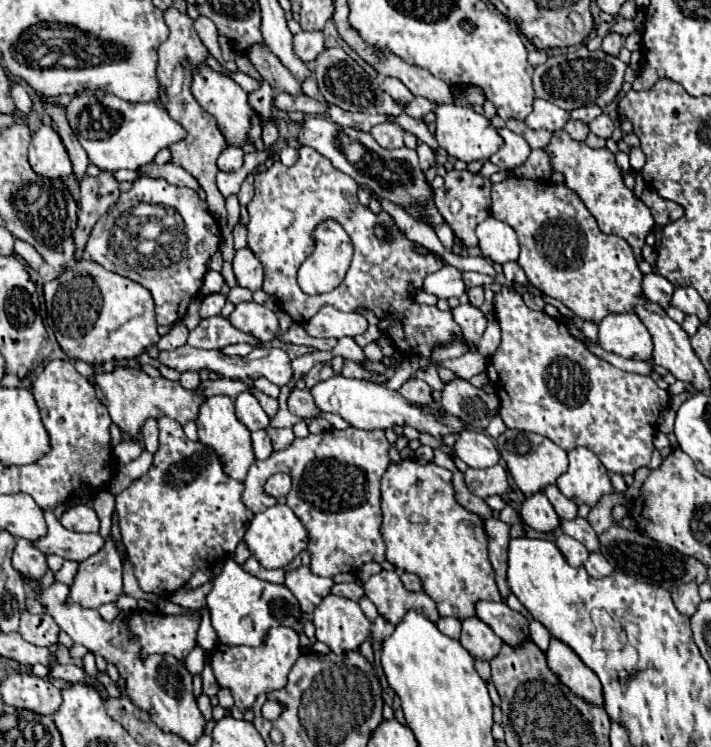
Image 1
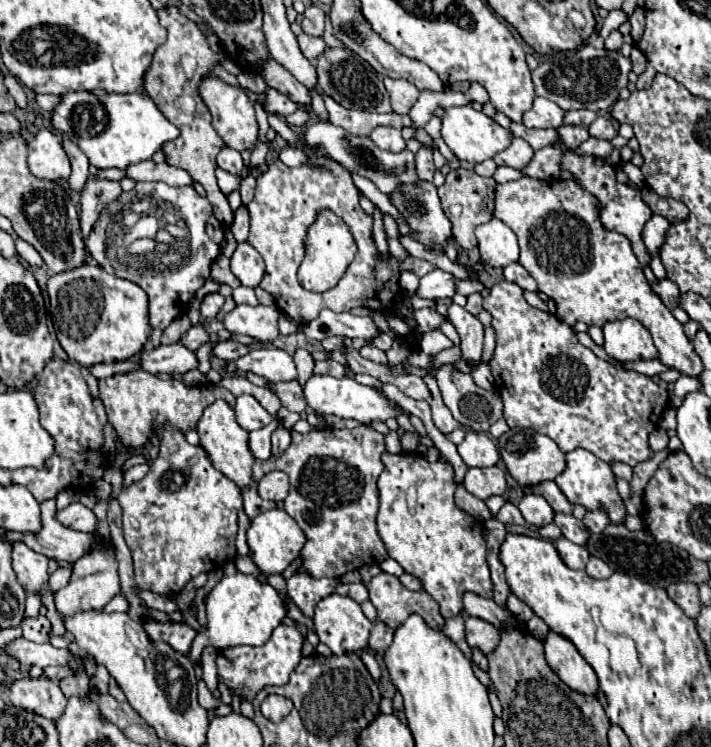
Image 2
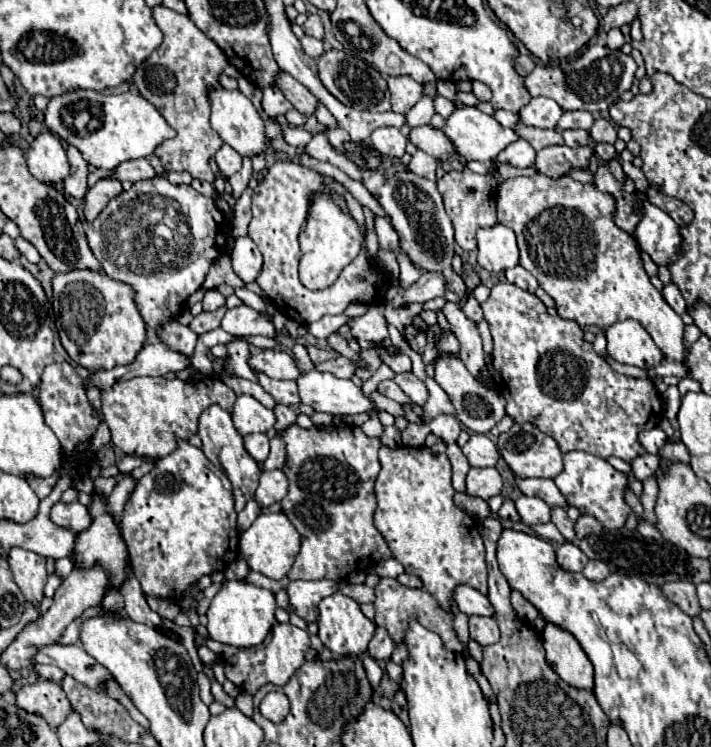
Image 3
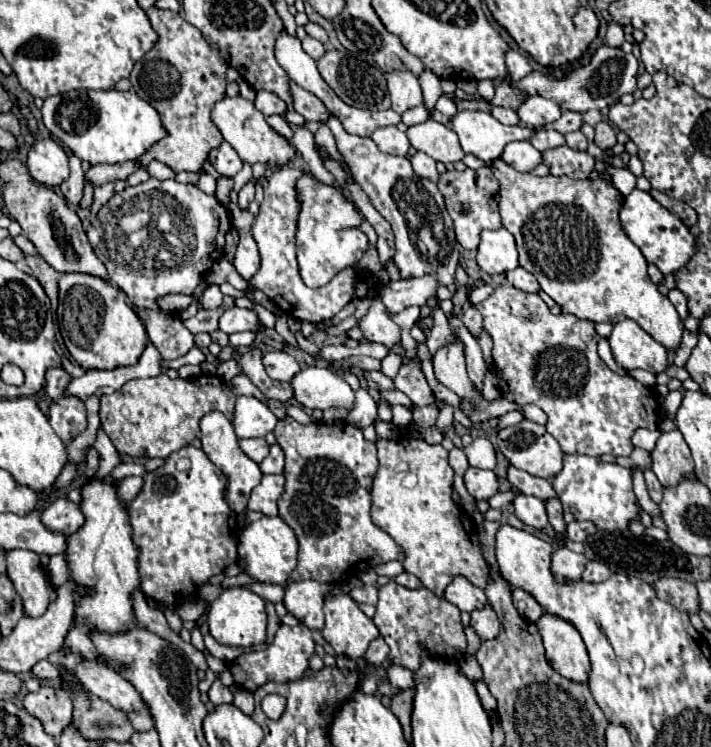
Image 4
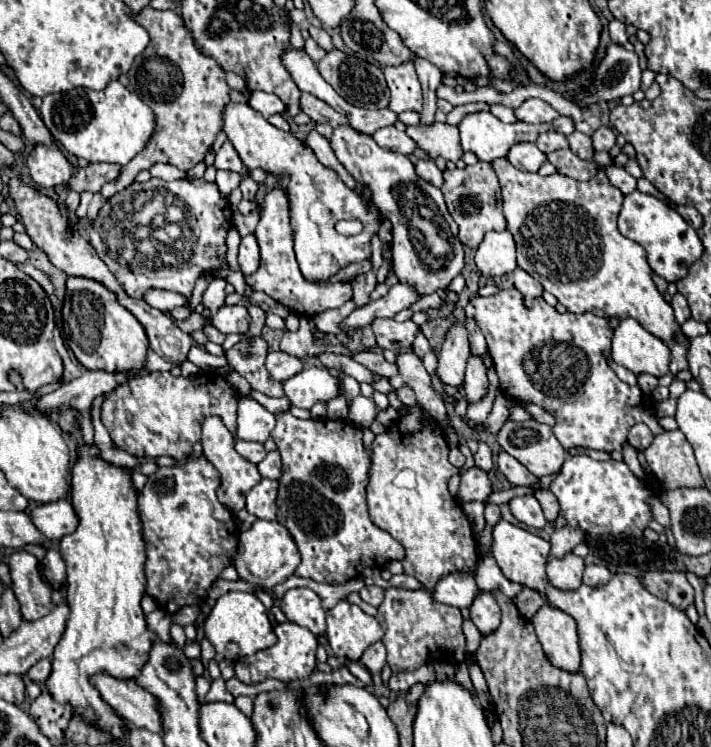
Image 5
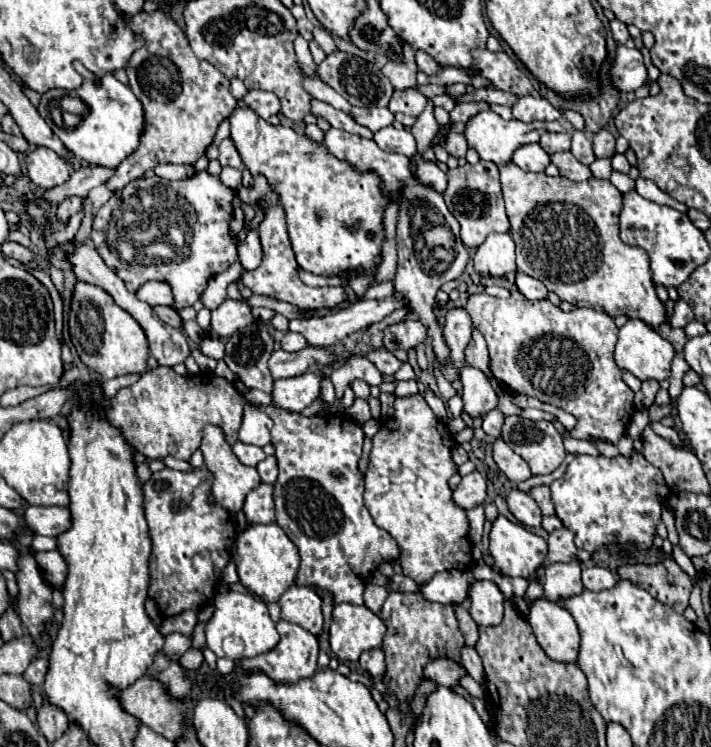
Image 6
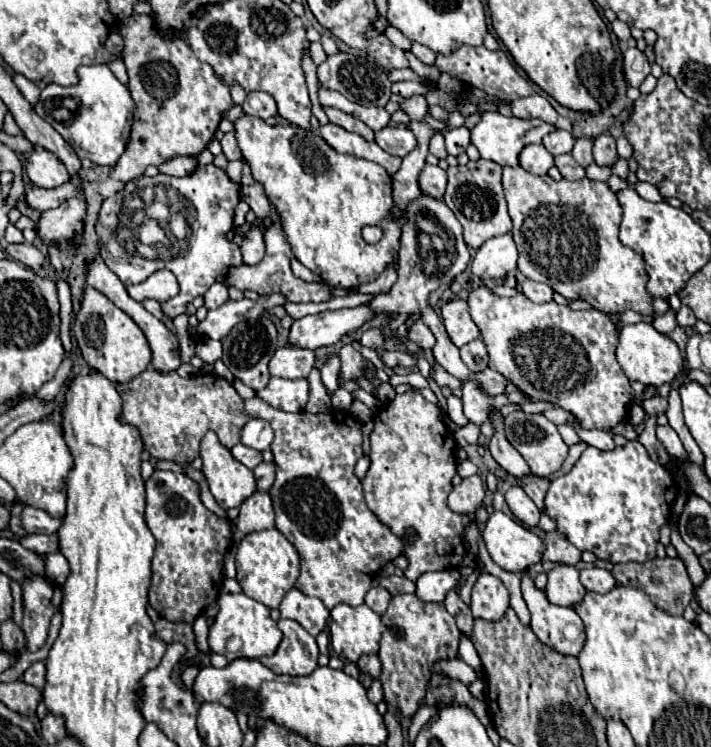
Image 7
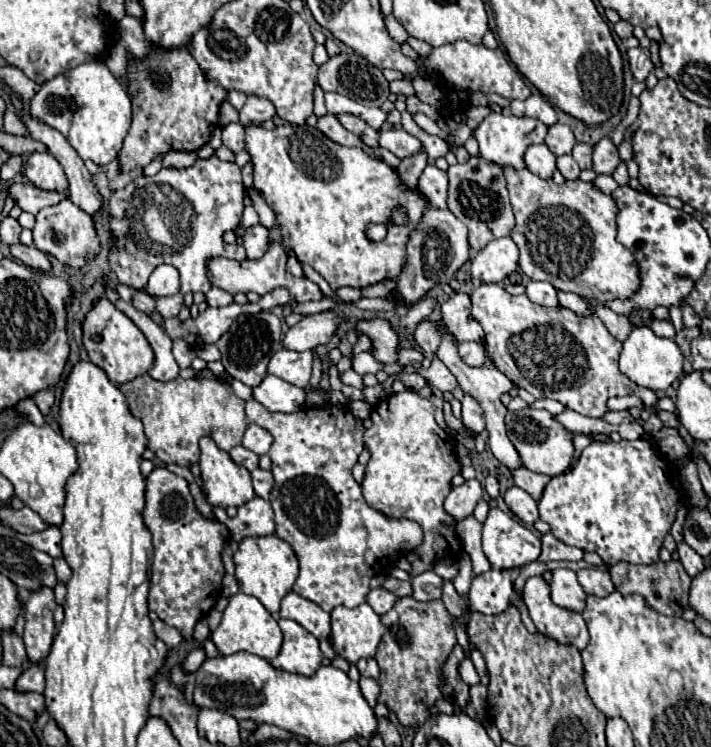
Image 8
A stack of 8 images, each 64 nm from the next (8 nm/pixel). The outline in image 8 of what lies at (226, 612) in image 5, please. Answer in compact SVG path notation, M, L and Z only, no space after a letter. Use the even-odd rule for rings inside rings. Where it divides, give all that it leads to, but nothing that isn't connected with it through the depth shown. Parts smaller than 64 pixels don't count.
M236 594L230 596L228 608L224 610L220 626L212 632L212 640L220 654L234 654L234 652L252 652L256 656L262 656L266 660L272 660L278 656L282 646L282 632L278 628L278 622L270 616L270 612L260 604L258 598Z

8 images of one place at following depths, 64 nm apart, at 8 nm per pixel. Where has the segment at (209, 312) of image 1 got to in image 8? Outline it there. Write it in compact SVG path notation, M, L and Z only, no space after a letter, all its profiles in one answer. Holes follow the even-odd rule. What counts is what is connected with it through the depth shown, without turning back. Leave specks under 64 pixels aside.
M210 288L208 292L206 292L206 302L208 302L208 306L228 306L228 304L232 304L234 302L234 296L232 294L228 294L226 290L220 290L220 288Z

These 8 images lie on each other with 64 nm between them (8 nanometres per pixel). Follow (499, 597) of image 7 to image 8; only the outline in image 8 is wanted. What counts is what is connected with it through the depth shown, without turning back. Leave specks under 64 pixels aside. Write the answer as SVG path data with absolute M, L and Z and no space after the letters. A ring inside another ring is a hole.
M520 568L510 570L494 570L482 572L474 576L470 588L470 610L482 614L502 614L510 606L512 596L512 580L516 580Z

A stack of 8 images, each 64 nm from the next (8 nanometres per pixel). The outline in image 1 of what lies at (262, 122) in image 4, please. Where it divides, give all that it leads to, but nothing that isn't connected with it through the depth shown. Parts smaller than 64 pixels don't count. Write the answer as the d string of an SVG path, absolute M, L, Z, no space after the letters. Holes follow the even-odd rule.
M202 64L196 72L194 72L194 80L192 80L192 94L198 100L198 104L210 112L216 118L216 124L220 128L220 132L224 134L226 142L230 146L242 148L248 142L248 132L252 128L252 106L248 104L248 94L228 76L222 76L218 72L214 72L212 68L208 68L206 64Z

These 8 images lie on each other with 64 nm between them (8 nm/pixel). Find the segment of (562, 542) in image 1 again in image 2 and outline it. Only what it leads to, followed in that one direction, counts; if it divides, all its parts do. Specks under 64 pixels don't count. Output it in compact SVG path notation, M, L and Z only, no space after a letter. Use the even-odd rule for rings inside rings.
M566 538L556 540L554 546L556 546L562 562L564 562L568 568L572 568L572 570L584 570L586 562L588 562L588 558L590 558L584 546L574 544L574 542L566 540Z

